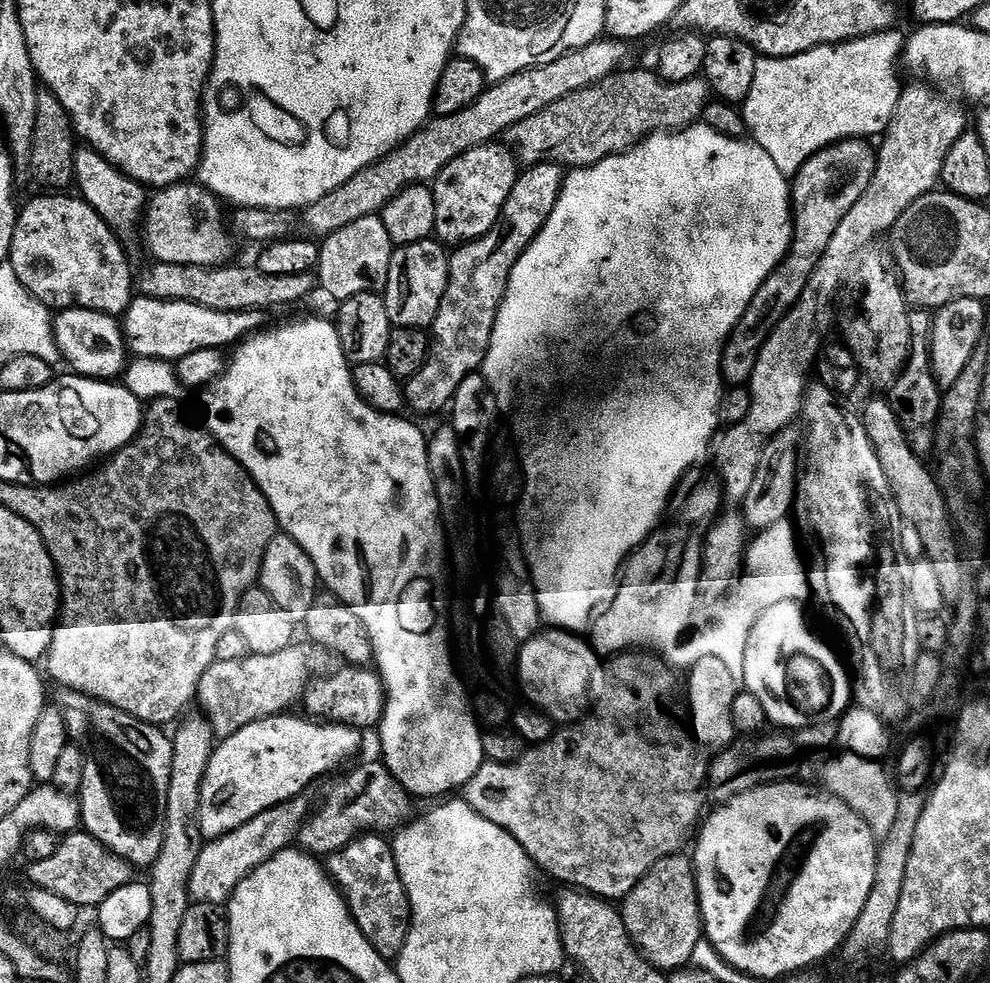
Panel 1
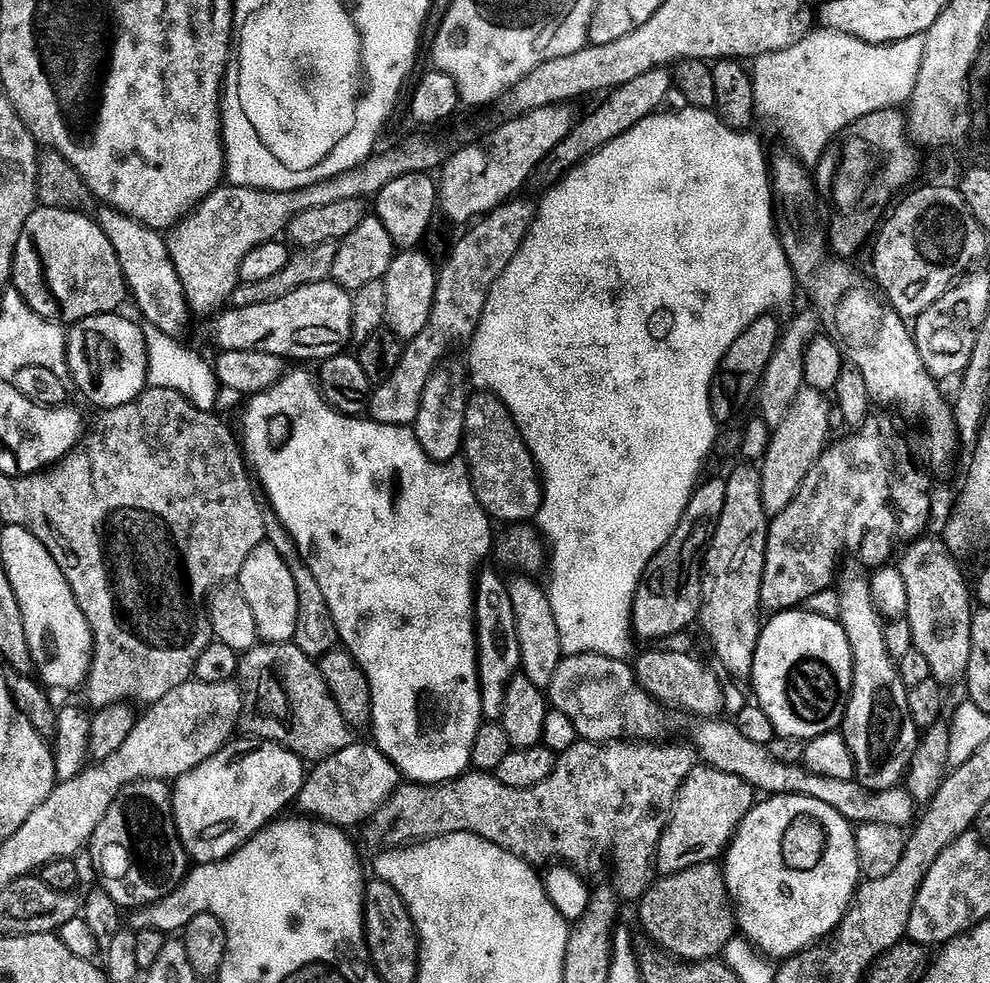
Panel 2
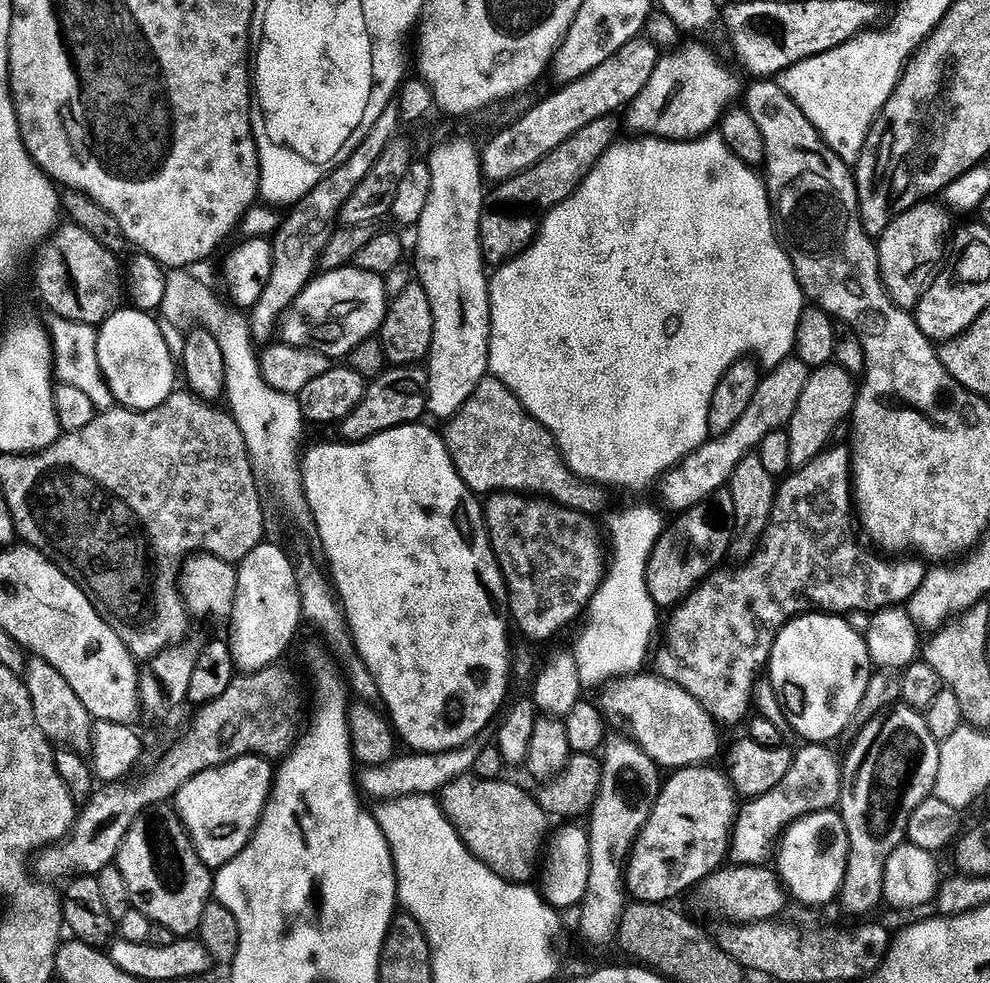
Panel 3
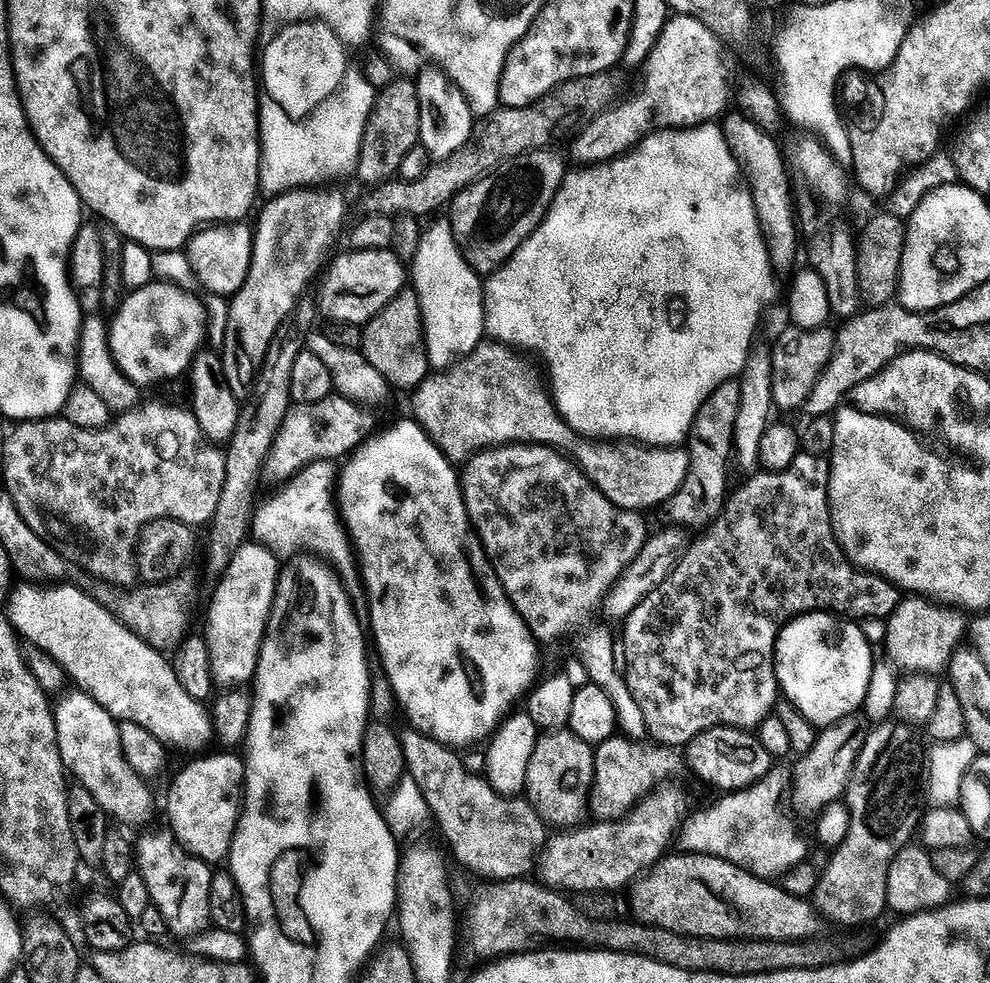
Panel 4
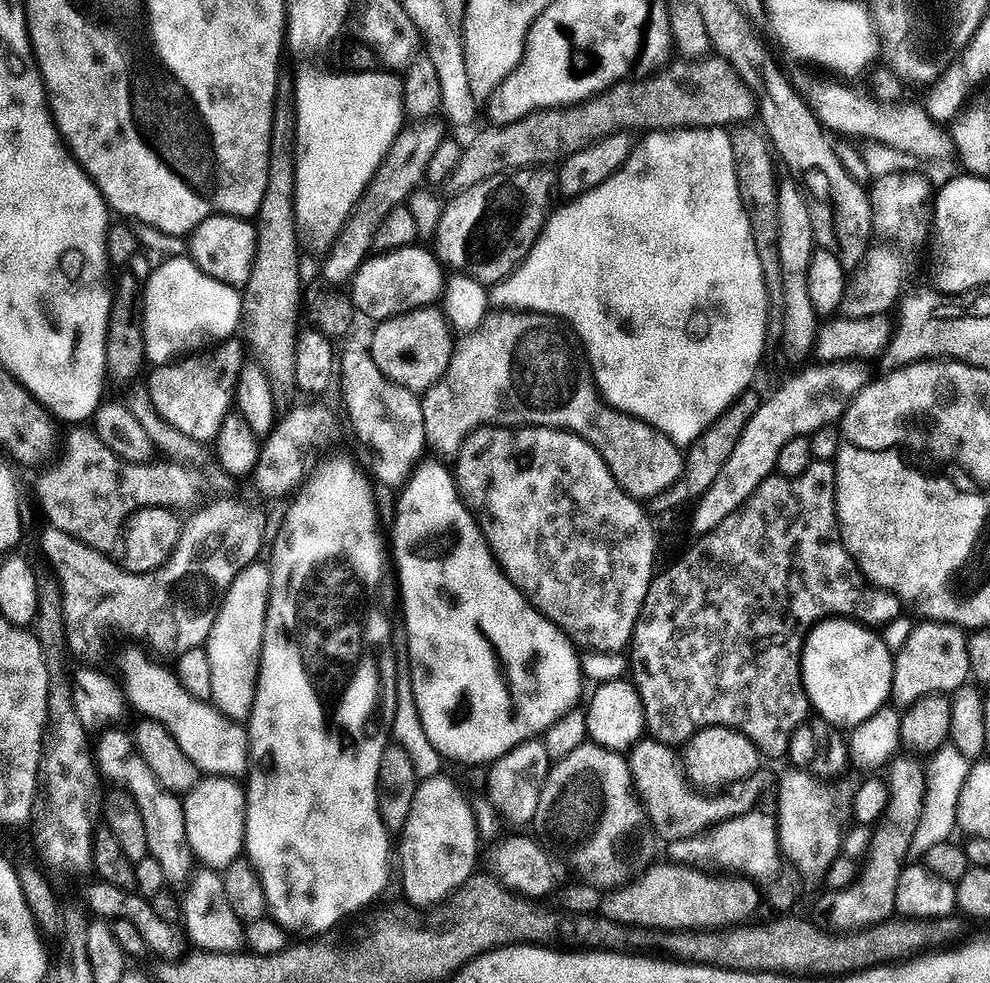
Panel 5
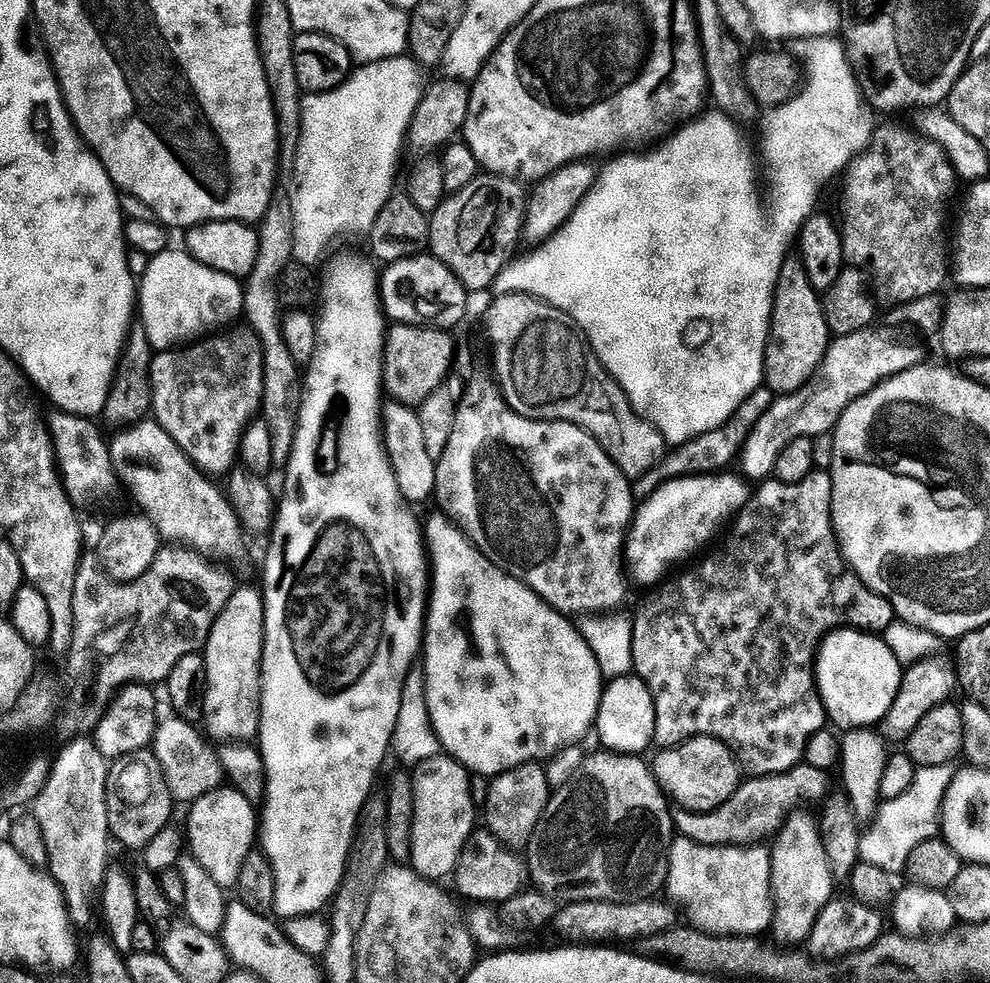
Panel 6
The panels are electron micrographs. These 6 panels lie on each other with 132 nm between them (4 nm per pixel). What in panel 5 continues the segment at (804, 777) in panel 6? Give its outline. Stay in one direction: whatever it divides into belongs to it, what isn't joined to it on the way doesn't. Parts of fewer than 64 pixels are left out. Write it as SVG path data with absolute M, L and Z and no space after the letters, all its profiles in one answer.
M656 746L656 749L646 749L644 776L637 775L634 780L634 788L642 797L647 819L651 821L659 835L661 832L662 835L669 836L667 838L669 841L675 842L688 837L696 837L731 820L753 815L759 809L756 807L760 804L760 795L771 784L773 787L774 776L772 780L767 770L761 770L753 774L749 780L742 780L731 785L730 790L723 794L697 790L681 757L680 760L676 757L676 752L677 749L672 746Z

